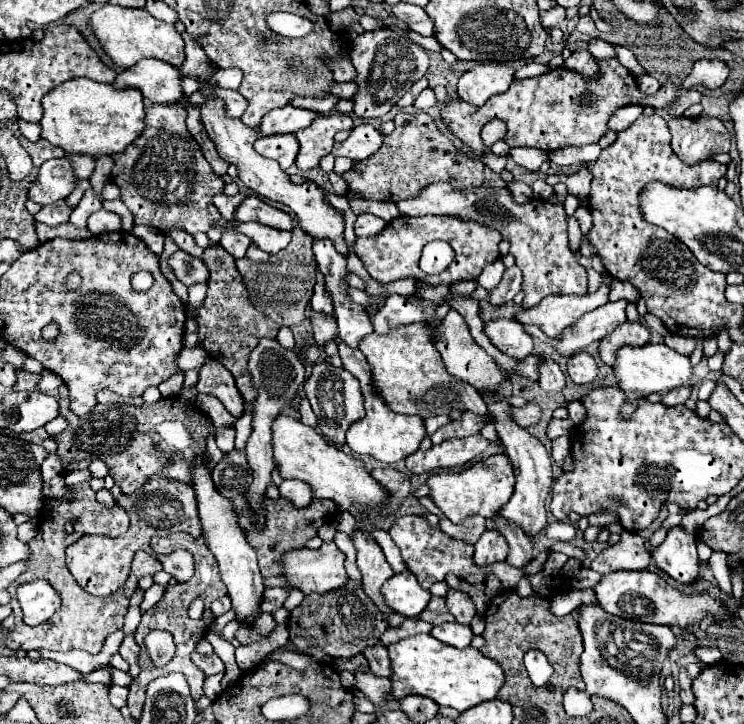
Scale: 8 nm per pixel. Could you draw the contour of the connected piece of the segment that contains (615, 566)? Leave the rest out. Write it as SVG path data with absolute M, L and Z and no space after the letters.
M623 531L621 541L617 545L603 549L591 563L591 569L601 575L607 575L623 569L641 571L647 569L649 563L651 563L651 555L645 549L645 539L637 533Z

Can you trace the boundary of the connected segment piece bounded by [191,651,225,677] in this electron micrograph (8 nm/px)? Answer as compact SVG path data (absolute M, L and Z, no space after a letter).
M193 653L191 655L193 663L209 677L209 675L217 675L217 673L223 673L225 671L225 665L223 661L217 657L217 655L201 655L201 653Z

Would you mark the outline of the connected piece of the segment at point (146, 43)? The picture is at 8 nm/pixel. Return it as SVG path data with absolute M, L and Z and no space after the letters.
M105 3L101 9L97 9L91 15L91 27L97 39L101 41L103 49L107 51L107 55L113 59L113 63L121 67L133 67L133 63L141 61L143 57L155 57L171 63L173 67L181 67L185 59L185 51L183 51L185 43L177 33L175 25L155 19L145 9L115 7L111 3Z

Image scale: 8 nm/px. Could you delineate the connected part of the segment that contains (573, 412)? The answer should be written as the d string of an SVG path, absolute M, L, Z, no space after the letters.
M571 401L567 409L569 409L571 421L573 421L575 425L581 425L583 419L585 419L585 407L583 407L583 403L581 403L581 401Z

